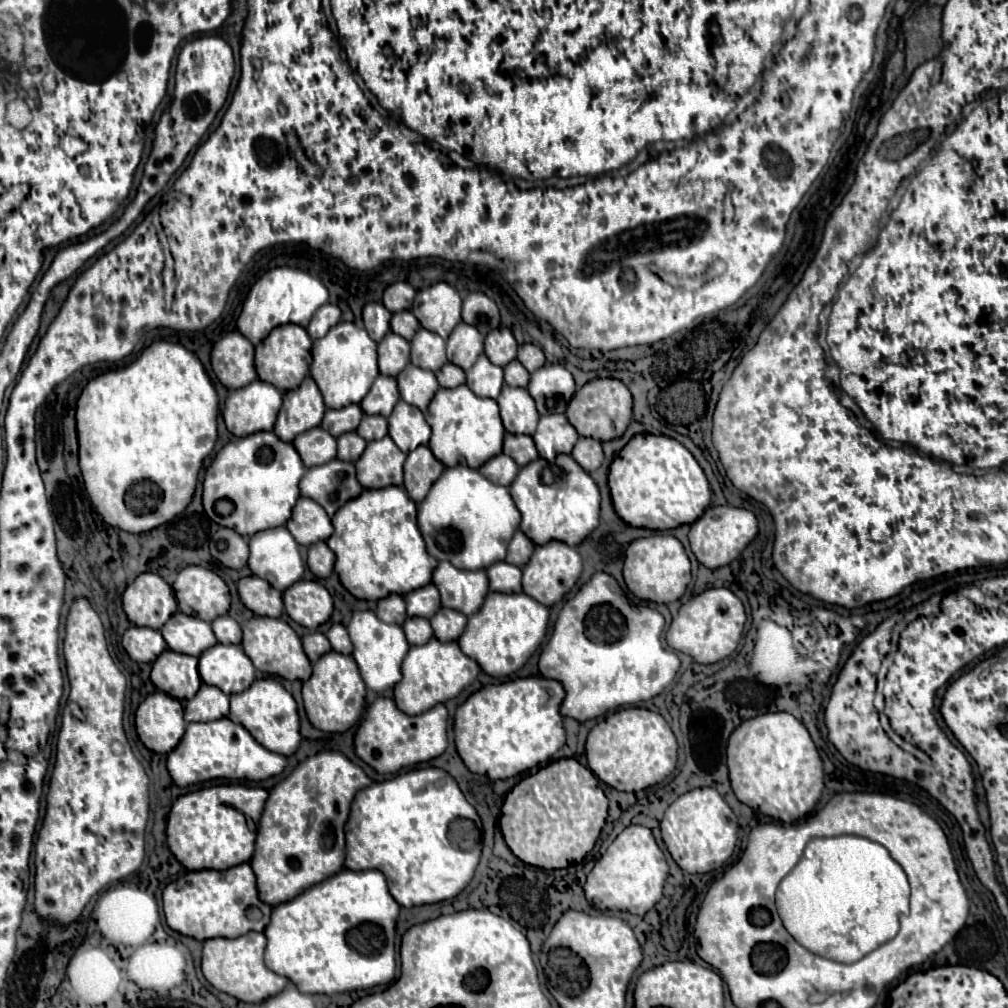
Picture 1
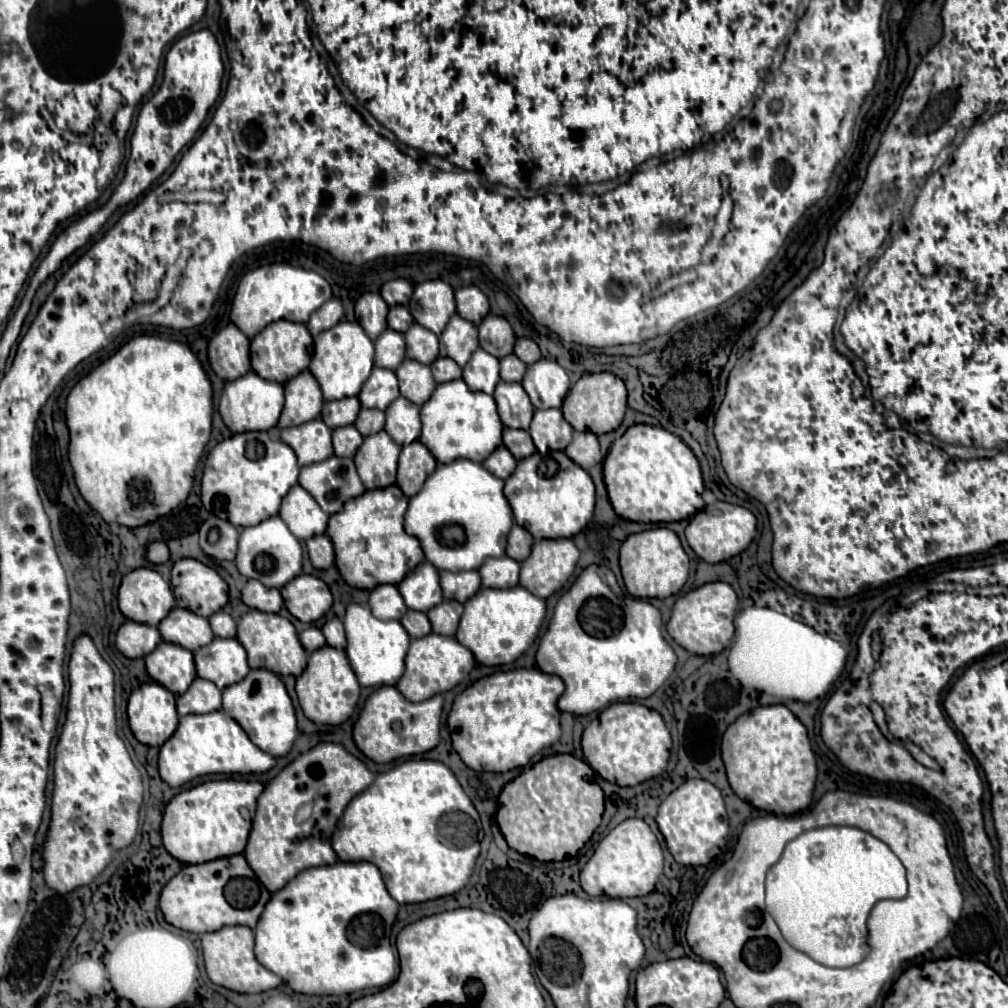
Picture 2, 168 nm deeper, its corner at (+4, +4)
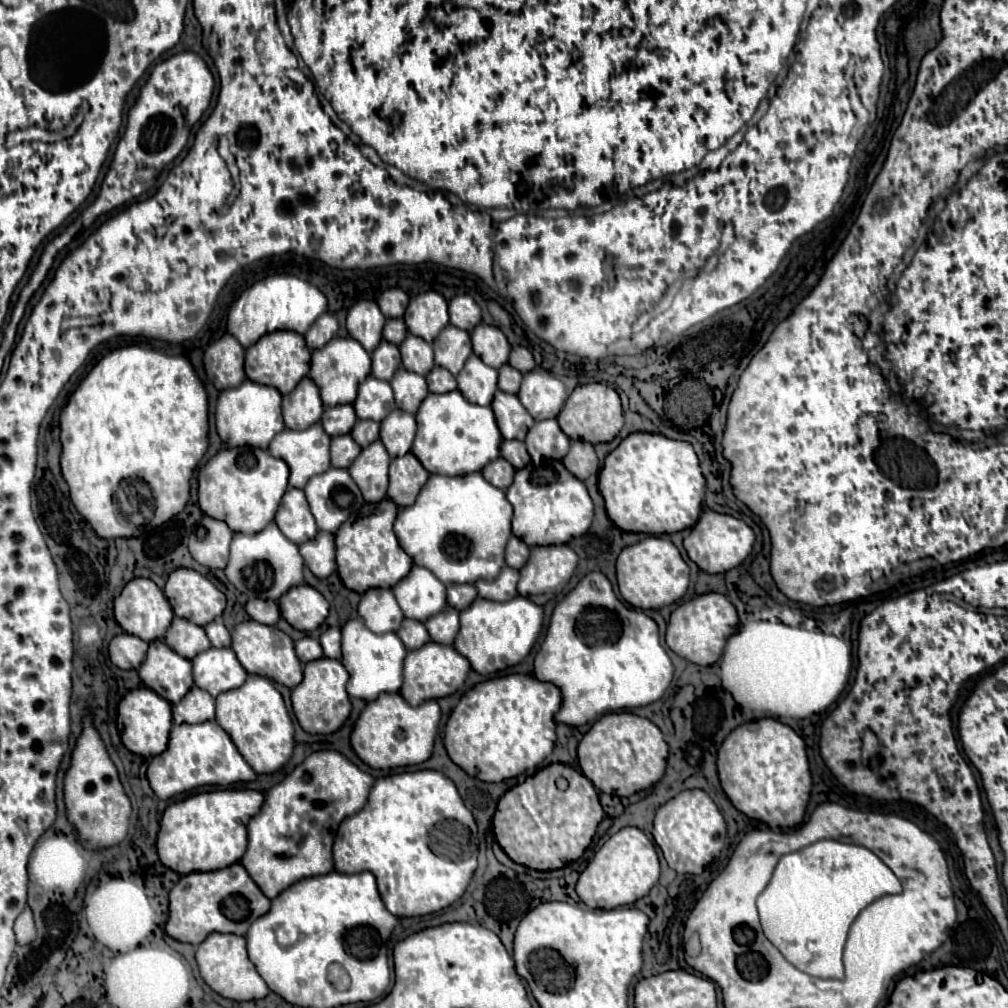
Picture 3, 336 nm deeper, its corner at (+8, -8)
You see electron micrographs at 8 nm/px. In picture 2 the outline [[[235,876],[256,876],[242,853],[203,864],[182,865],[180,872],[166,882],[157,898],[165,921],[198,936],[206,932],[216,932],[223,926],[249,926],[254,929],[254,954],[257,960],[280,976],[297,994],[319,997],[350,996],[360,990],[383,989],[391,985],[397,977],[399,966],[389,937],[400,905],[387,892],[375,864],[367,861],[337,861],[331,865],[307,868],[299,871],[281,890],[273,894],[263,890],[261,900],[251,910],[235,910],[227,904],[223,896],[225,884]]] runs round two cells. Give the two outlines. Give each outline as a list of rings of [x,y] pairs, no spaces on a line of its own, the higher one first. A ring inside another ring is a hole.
[[[242,853],[227,856],[227,858],[217,858],[203,862],[203,864],[182,865],[180,872],[166,882],[160,891],[160,897],[157,898],[165,921],[176,928],[198,936],[206,932],[216,932],[223,926],[230,925],[243,925],[254,929],[263,912],[263,907],[267,905],[272,894],[263,890],[261,900],[251,910],[235,910],[227,904],[223,896],[225,884],[235,876],[247,876],[247,878],[256,876]]]
[[[367,861],[343,862],[307,868],[281,890],[270,896],[254,928],[257,960],[280,976],[297,994],[319,997],[350,996],[358,991],[391,985],[398,963],[389,940],[399,903],[390,896],[375,864]]]

